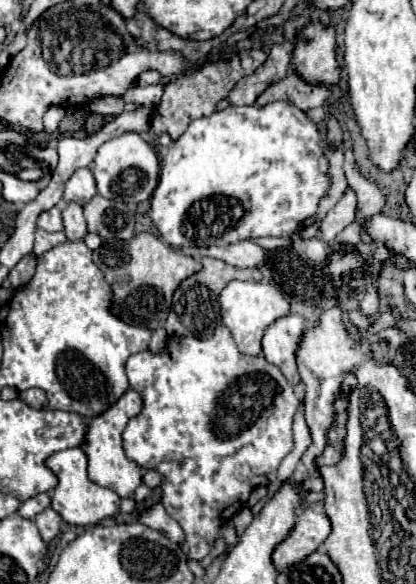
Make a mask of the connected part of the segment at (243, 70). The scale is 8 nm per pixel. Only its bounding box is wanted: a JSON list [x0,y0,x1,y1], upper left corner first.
[150,48,268,140]

